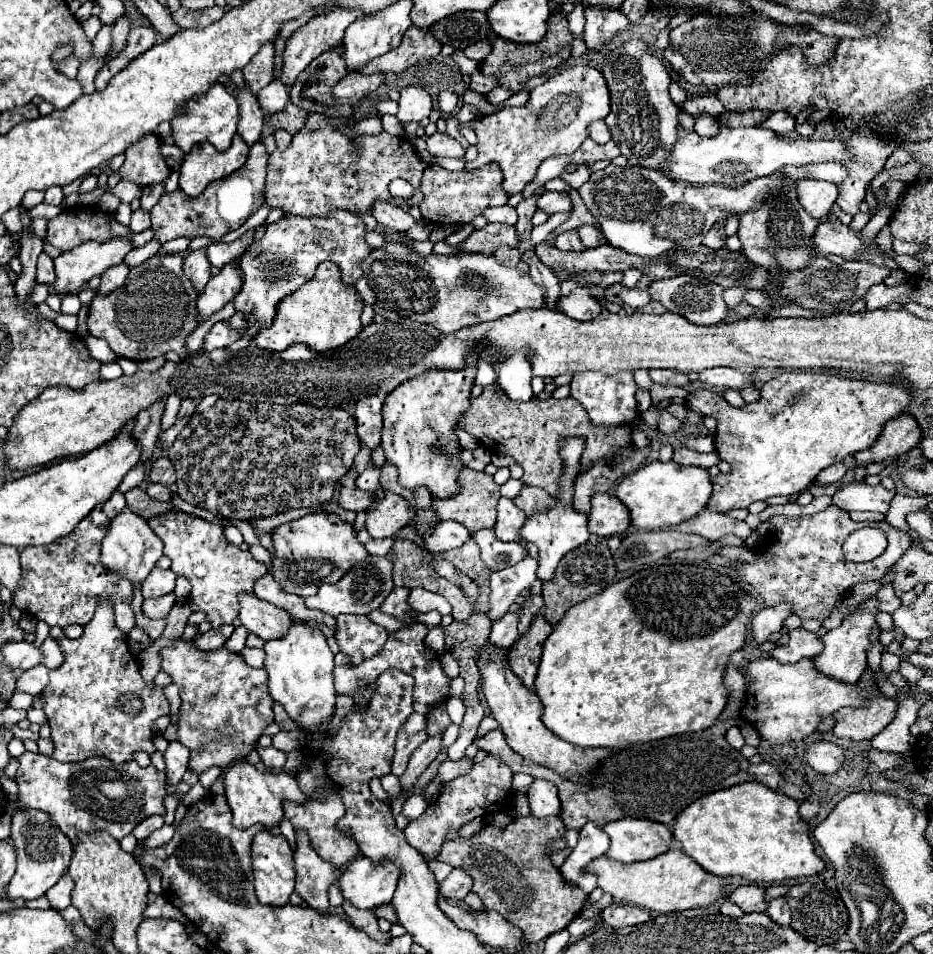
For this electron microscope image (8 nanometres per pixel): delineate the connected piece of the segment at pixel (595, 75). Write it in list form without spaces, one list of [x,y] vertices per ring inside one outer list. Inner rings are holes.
[[[587,64],[565,66],[545,84],[531,90],[531,98],[521,108],[503,108],[491,116],[473,122],[479,140],[479,156],[465,164],[465,170],[477,170],[487,162],[499,162],[503,170],[503,188],[507,194],[523,192],[535,180],[537,168],[551,156],[571,156],[587,138],[587,126],[609,114],[609,88],[603,74]]]

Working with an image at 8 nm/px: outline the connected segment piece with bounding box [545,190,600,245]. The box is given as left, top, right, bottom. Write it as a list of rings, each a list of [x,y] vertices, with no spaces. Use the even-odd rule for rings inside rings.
[[[569,190],[569,196],[571,196],[571,200],[573,200],[573,212],[571,212],[571,216],[569,216],[567,222],[564,222],[548,235],[545,240],[548,245],[553,245],[555,237],[560,233],[571,229],[577,229],[584,224],[594,225],[600,230],[600,225],[597,220],[595,220],[592,214],[589,214],[589,210],[585,210],[585,204],[581,202],[579,192],[577,192],[577,190]]]

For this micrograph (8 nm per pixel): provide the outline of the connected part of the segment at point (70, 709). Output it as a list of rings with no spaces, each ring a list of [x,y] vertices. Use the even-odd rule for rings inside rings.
[[[101,598],[97,604],[93,620],[83,628],[83,636],[77,640],[69,640],[61,636],[57,640],[65,660],[59,668],[49,670],[49,684],[43,688],[41,696],[45,700],[45,714],[51,726],[51,738],[55,742],[53,758],[61,762],[79,762],[89,756],[103,756],[115,764],[133,760],[133,752],[143,750],[147,754],[155,752],[153,746],[153,722],[159,716],[169,714],[169,702],[163,694],[161,686],[147,688],[139,674],[137,658],[131,654],[127,636],[115,626],[113,602],[111,598]]]

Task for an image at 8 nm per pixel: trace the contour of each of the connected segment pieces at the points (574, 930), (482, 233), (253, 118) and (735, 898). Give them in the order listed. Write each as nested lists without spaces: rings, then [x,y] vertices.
[[[601,911],[599,920],[586,920],[581,916],[578,916],[569,924],[566,929],[570,933],[571,937],[580,938],[584,936],[589,929],[602,922],[603,918]]]
[[[487,224],[481,230],[475,230],[463,244],[461,250],[463,254],[469,252],[481,252],[481,254],[493,254],[493,250],[499,244],[509,244],[509,246],[517,246],[519,244],[519,236],[517,236],[517,228],[515,226],[505,226],[505,224]]]
[[[245,86],[243,90],[237,90],[237,102],[239,102],[239,122],[237,132],[243,136],[243,140],[253,146],[261,136],[263,126],[263,112],[257,106],[255,94]]]
[[[755,884],[737,886],[727,896],[727,900],[737,904],[745,914],[749,914],[749,912],[765,912],[765,908],[767,908],[767,904],[765,904],[765,890],[761,886],[755,886]]]

